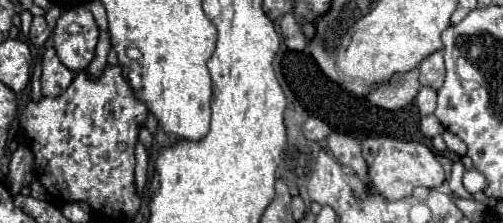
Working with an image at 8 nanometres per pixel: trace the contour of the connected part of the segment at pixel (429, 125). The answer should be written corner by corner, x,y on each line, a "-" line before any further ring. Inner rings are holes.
426,115
426,117
422,117
422,121
420,121
420,131
422,131
426,137
436,137
436,135
442,135
444,127
440,125
440,121
438,121
434,115

